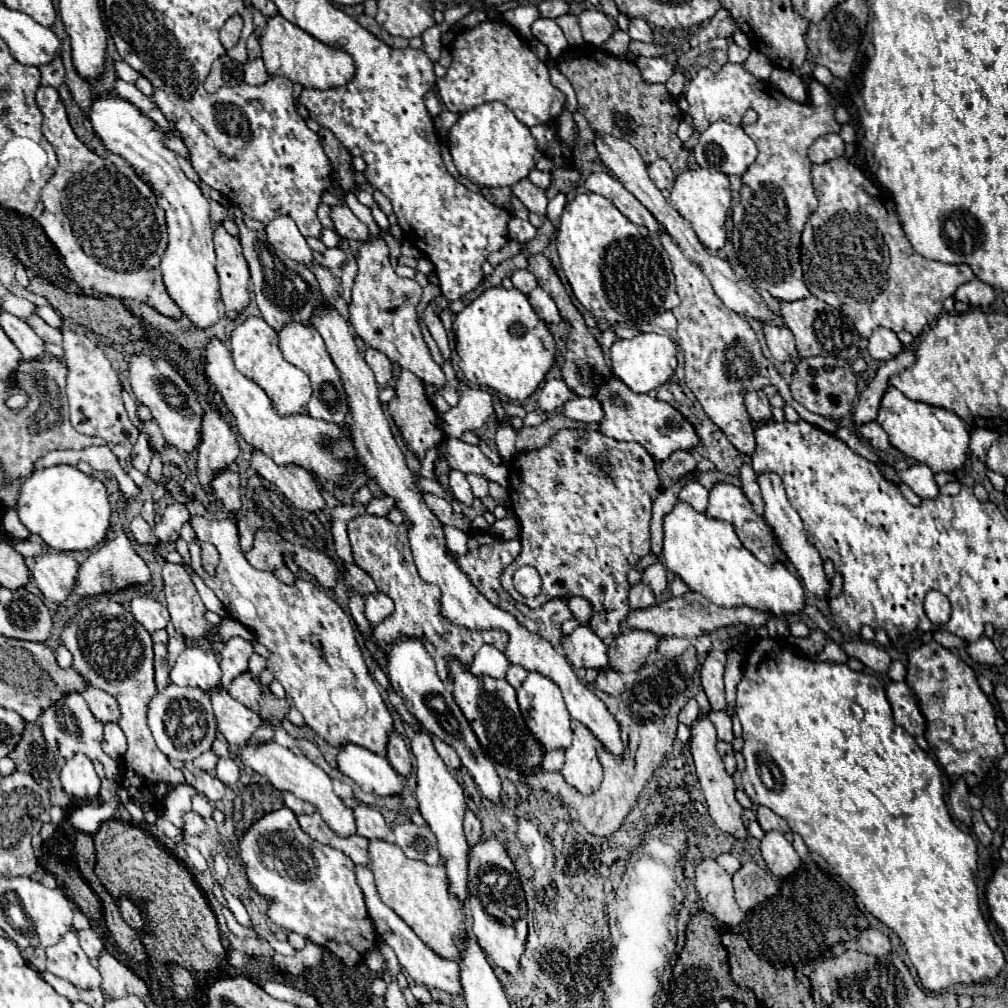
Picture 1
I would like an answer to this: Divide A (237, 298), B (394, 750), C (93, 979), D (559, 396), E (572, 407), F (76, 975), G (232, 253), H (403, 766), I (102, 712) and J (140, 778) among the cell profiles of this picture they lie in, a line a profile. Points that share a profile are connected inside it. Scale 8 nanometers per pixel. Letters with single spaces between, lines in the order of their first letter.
A G
B H
C F
D
E
I
J

